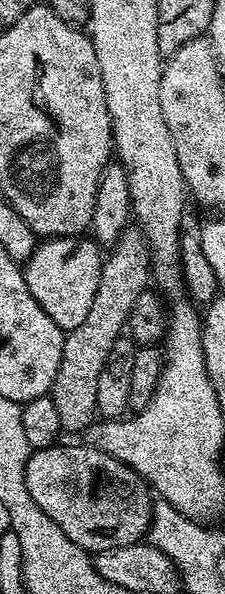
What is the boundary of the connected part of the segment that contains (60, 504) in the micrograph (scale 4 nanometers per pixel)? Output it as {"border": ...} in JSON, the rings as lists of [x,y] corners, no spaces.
{"border":[[[86,445],[63,446],[32,450],[25,465],[25,485],[29,489],[29,497],[37,501],[41,513],[45,513],[45,517],[49,517],[49,521],[53,521],[53,525],[57,525],[57,529],[69,537],[69,541],[88,553],[144,542],[150,529],[153,495],[143,478],[132,467],[126,467],[121,461],[109,457],[109,453],[101,453]]]}

